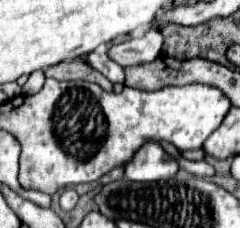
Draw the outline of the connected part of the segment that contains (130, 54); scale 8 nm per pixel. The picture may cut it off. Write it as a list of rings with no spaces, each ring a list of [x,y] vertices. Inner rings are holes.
[[[152,27],[142,37],[132,37],[124,43],[112,45],[108,49],[108,55],[122,67],[134,67],[158,59],[158,55],[162,53],[162,43],[162,33]]]

